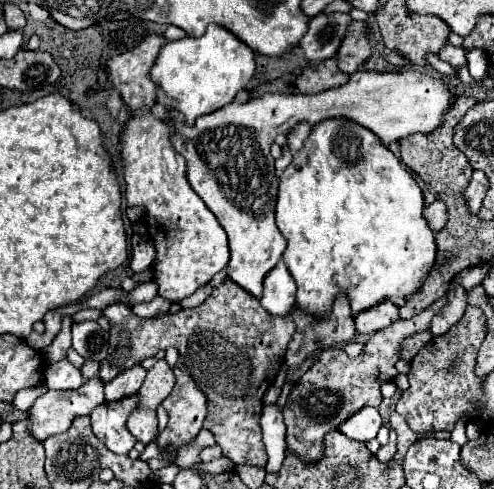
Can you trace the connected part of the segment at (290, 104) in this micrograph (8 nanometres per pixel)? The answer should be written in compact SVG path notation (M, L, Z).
M404 70L404 72L354 72L350 76L350 82L338 88L332 88L328 92L318 94L264 94L258 98L250 98L248 102L230 102L230 106L224 106L212 114L206 114L202 118L196 118L192 126L192 134L182 134L182 130L190 130L188 124L182 120L182 114L178 110L166 110L166 122L174 126L174 132L170 136L170 142L174 150L184 156L186 160L186 176L192 186L192 190L204 200L208 210L218 218L220 226L228 234L230 244L230 264L228 264L228 276L248 290L252 296L262 296L262 280L264 276L278 264L282 258L282 252L286 248L286 240L282 238L280 230L274 222L274 206L276 206L276 174L274 174L274 158L270 154L270 146L274 144L278 134L290 134L294 126L300 122L308 122L310 126L316 126L328 118L348 118L370 132L374 132L380 142L386 146L392 142L398 142L410 134L416 132L430 132L438 124L442 124L442 114L448 110L450 104L450 92L448 88L434 76L418 72L418 70Z

